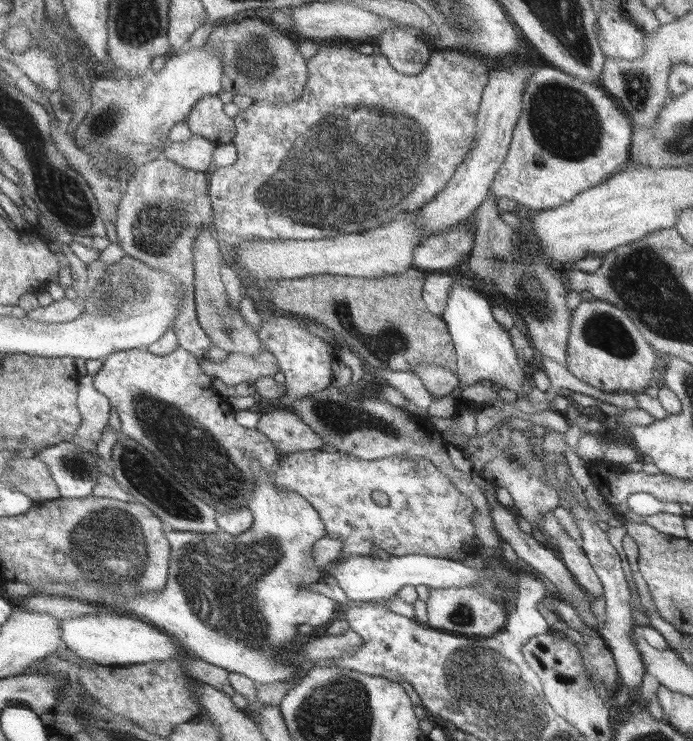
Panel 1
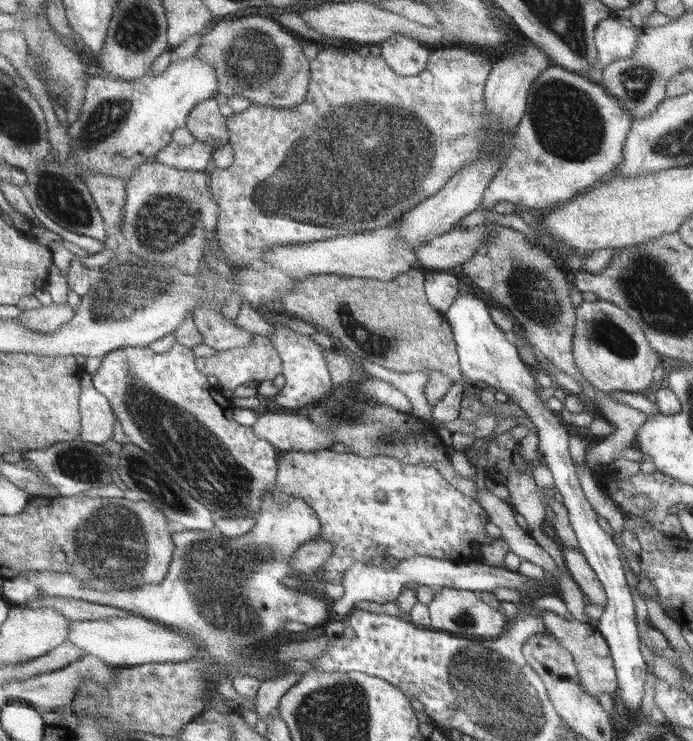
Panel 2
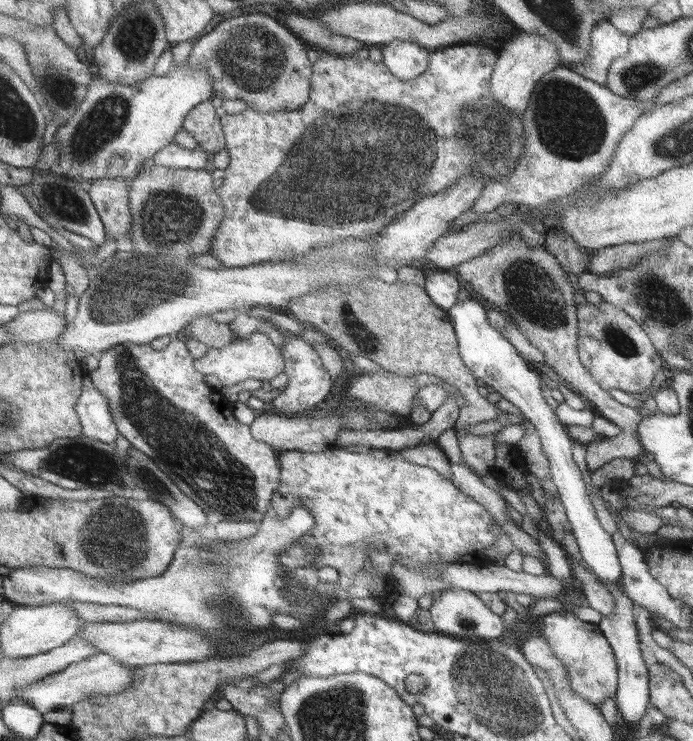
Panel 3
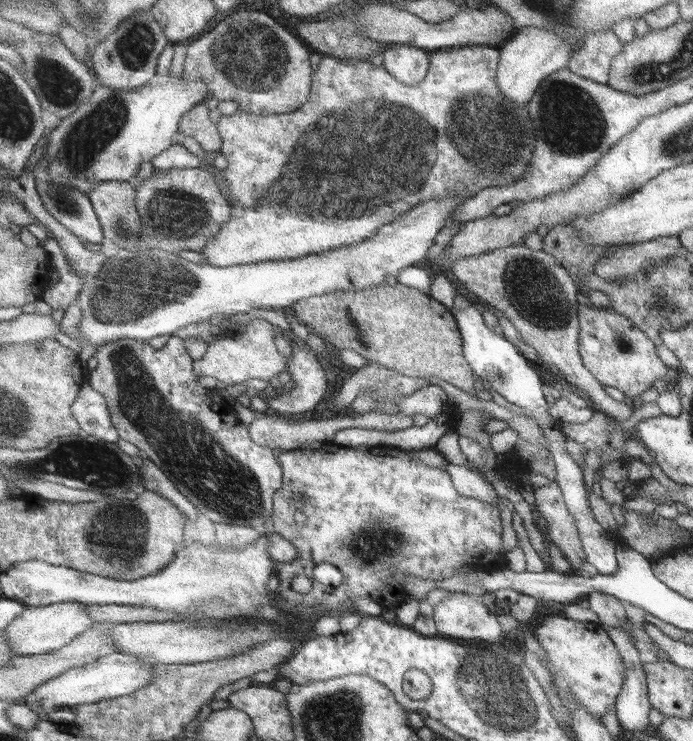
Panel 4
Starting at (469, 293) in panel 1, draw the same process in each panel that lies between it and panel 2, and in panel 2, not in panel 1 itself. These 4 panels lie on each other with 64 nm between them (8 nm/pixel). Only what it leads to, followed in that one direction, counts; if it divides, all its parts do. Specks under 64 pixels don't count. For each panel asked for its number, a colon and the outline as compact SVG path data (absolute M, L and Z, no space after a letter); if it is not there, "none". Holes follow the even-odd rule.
2: M459 294L451 306L451 310L445 314L449 324L453 326L453 334L457 338L457 348L459 348L459 356L461 356L461 372L463 372L463 380L459 380L451 392L433 408L433 416L439 422L449 422L455 418L461 418L461 408L465 406L465 390L467 386L487 386L491 390L501 390L507 396L511 396L513 402L517 402L519 408L523 408L529 418L533 420L533 424L539 428L539 438L541 438L541 452L545 456L545 462L549 464L551 472L555 474L555 484L557 490L563 496L563 504L569 510L569 520L571 526L577 534L579 540L579 548L585 556L587 566L591 566L593 574L597 576L597 582L603 586L605 592L605 610L597 622L597 632L601 632L601 636L605 638L605 644L611 650L611 658L613 658L613 668L615 668L615 692L623 702L625 702L625 710L629 712L629 716L639 714L639 706L641 706L641 696L643 696L643 680L645 680L645 672L647 672L647 664L643 662L643 656L639 652L639 630L635 624L635 610L633 610L633 602L631 602L631 590L625 582L625 574L621 568L621 560L617 554L617 548L613 544L613 534L607 534L599 528L597 524L597 514L591 510L591 506L585 500L583 488L579 486L579 478L577 478L577 470L573 466L571 460L571 450L569 450L569 426L563 424L561 416L555 414L553 410L549 410L541 398L539 398L539 384L529 368L529 364L525 364L519 356L519 350L515 348L511 334L503 332L491 318L491 306L485 304L485 300L479 300L473 294Z

